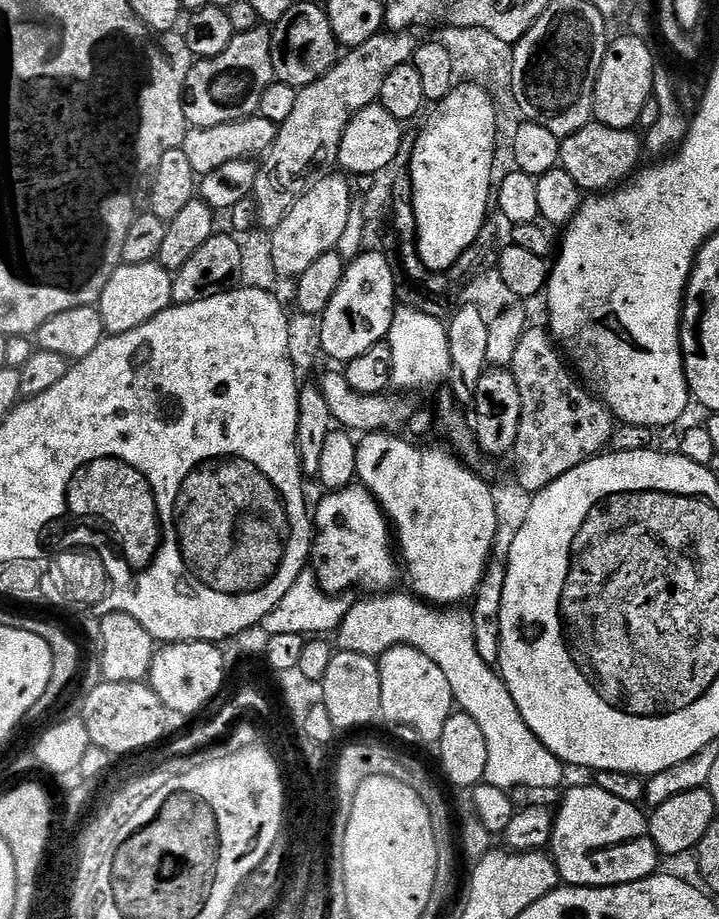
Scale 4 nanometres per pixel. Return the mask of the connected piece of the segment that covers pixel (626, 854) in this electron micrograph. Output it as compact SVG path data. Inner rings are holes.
M595 784L570 789L565 794L560 808L557 807L555 828L552 831L552 839L550 841L550 855L555 862L556 869L559 871L561 881L570 888L613 888L618 885L644 880L646 877L653 875L657 871L656 866L660 862L660 855L653 844L652 836L649 835L649 819L645 815L643 817L640 810L637 805L624 802L622 798L615 798L614 794L607 793L606 790L602 790Z

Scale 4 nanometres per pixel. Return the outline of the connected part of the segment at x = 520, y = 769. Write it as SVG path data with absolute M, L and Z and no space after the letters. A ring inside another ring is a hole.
M376 594L371 598L357 599L356 604L346 614L338 629L340 636L339 647L346 651L379 658L386 650L395 648L397 644L405 644L408 648L416 648L426 658L430 658L446 674L446 682L450 682L450 690L455 707L461 712L470 714L474 722L486 737L486 774L487 783L505 790L512 788L556 788L564 780L565 765L552 751L532 733L530 726L518 714L518 706L514 706L514 698L510 698L508 688L495 667L482 660L475 649L474 630L471 619L464 616L460 610L441 610L436 606L429 606L415 595L392 596L393 594Z

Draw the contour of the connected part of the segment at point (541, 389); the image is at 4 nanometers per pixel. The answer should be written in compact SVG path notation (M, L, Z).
M528 326L525 329L510 365L521 399L521 421L514 449L517 460L514 483L529 494L541 492L550 482L562 478L562 474L601 455L609 447L614 433L612 413L577 380L551 335L540 328Z

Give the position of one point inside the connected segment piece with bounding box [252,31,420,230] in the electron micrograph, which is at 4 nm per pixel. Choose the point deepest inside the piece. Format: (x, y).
(311, 134)

